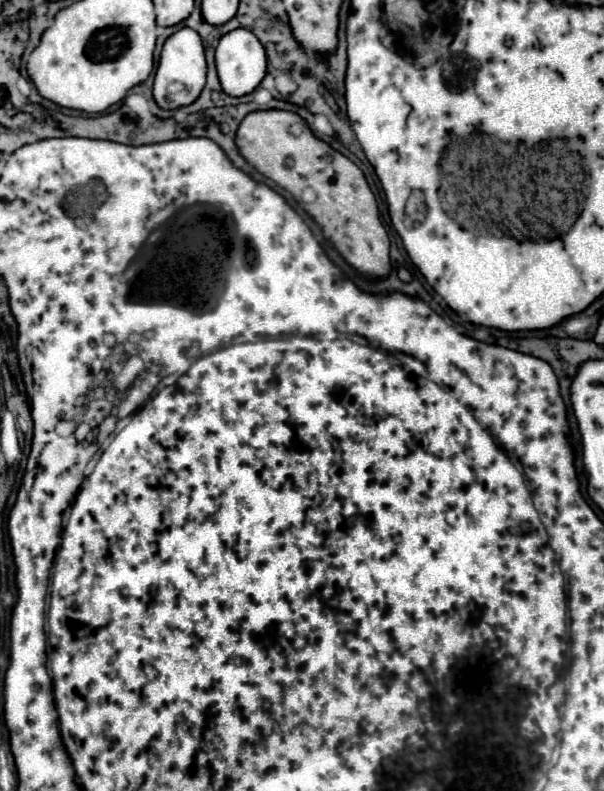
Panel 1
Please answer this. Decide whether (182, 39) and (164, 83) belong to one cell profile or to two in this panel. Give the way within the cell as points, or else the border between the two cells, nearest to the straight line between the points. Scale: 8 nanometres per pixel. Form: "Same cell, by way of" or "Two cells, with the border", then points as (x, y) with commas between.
Same cell, by way of (187, 58), (160, 79)

